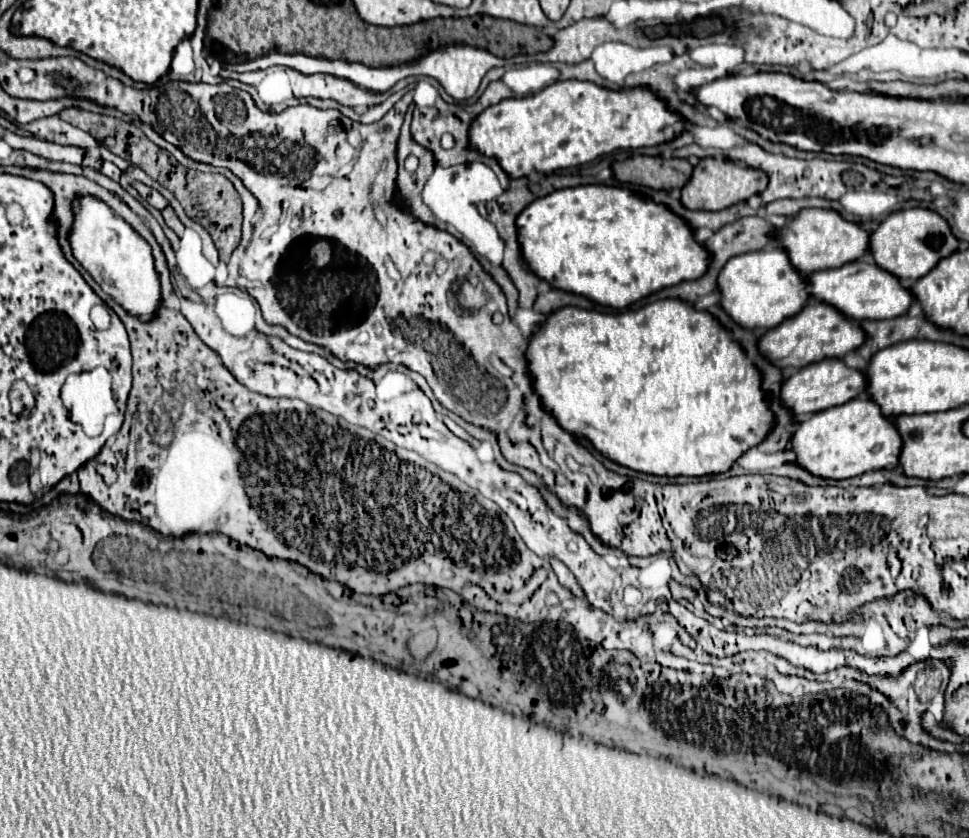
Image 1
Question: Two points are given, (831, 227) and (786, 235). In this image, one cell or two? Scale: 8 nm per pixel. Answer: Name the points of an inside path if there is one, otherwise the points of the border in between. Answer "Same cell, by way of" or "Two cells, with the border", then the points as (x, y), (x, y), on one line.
Same cell, by way of (807, 248)

